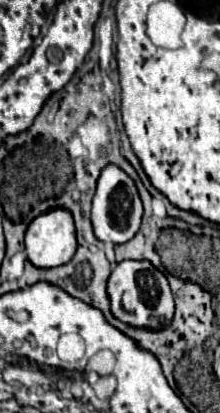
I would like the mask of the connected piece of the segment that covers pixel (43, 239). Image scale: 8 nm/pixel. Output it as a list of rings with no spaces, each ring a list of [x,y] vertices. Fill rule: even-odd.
[[[68,210],[38,216],[26,230],[26,256],[36,268],[62,266],[76,252],[76,230]]]

